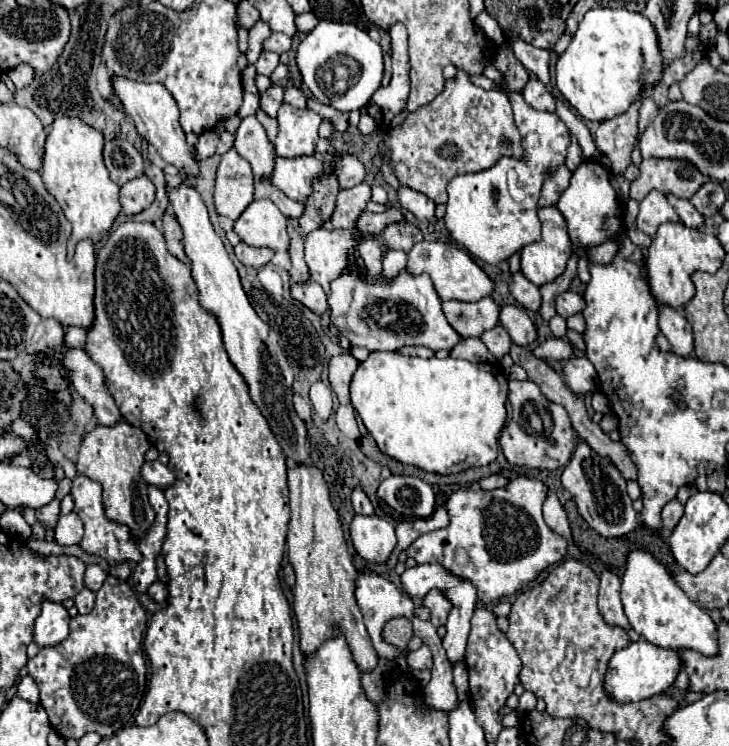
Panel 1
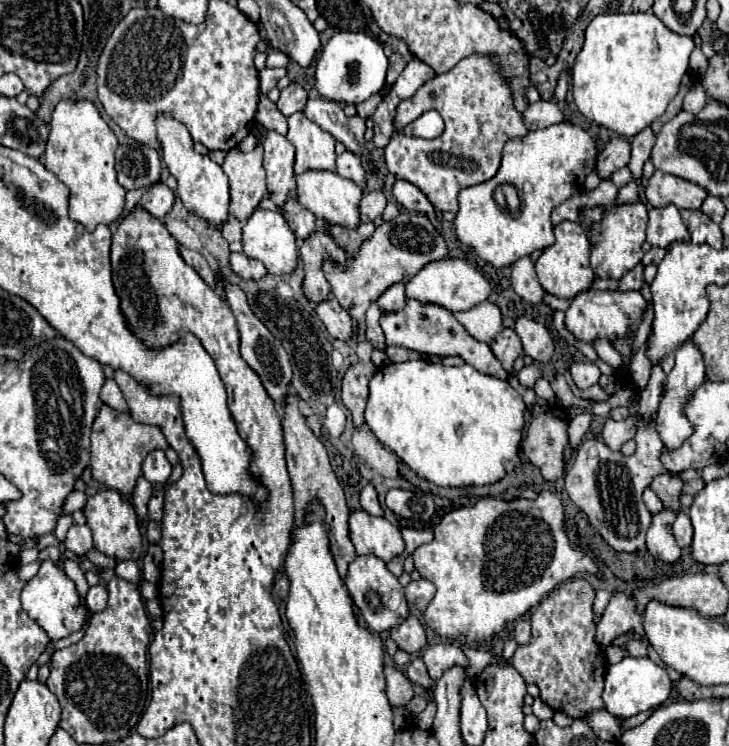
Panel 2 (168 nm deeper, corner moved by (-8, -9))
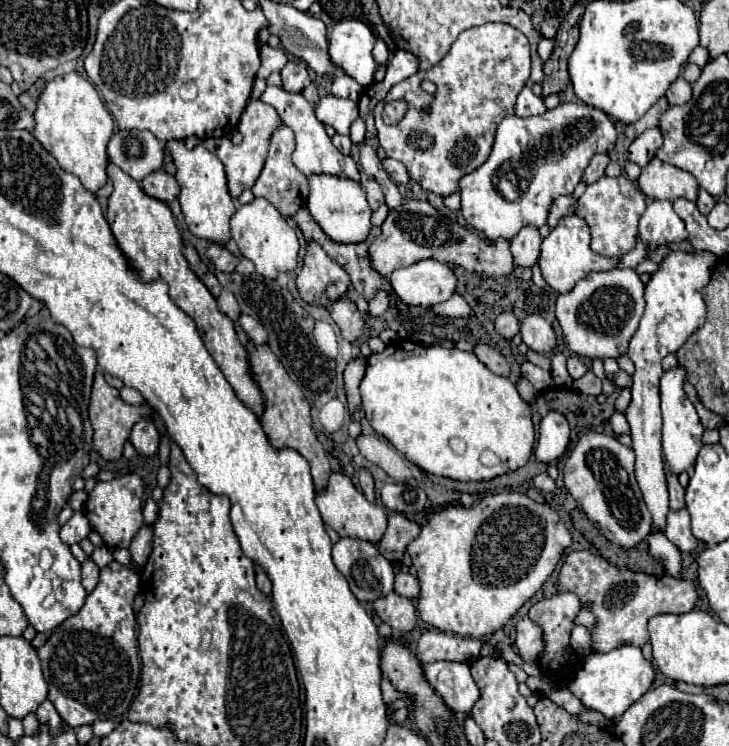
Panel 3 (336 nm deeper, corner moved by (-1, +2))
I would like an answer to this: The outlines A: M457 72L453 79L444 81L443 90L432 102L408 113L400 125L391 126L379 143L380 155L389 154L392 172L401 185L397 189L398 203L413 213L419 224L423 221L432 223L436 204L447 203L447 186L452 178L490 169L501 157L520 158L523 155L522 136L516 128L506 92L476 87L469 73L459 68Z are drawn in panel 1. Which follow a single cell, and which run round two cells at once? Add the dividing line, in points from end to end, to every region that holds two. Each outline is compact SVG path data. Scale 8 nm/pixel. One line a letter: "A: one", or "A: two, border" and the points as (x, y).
A: two, border (401, 186), (403, 184), (419, 190), (435, 204)

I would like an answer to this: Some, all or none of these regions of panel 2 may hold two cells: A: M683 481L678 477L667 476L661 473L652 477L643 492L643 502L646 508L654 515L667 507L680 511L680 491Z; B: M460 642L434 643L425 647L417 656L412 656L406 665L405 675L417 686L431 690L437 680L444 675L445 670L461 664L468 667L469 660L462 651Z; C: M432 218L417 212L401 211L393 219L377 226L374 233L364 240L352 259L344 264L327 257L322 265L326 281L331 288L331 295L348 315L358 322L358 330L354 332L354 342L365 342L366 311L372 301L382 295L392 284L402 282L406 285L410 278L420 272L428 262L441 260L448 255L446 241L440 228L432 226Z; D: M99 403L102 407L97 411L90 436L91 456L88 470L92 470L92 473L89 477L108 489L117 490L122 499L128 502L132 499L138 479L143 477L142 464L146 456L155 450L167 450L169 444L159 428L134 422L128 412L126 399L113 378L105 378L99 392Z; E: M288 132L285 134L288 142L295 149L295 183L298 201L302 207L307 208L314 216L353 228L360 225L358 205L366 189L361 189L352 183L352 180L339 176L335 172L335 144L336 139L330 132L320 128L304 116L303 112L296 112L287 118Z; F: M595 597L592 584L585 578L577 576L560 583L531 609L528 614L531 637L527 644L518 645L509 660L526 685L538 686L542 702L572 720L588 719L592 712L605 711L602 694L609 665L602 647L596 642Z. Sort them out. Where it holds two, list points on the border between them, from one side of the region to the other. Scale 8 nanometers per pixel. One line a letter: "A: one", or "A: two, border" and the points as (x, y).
A: two, border (647, 488), (656, 496), (665, 506)
B: two, border (420, 654), (427, 674), (435, 682)
C: one
D: two, border (102, 405), (105, 404), (114, 411), (127, 412)
E: two, border (334, 171), (328, 169), (308, 169), (295, 174)
F: one

